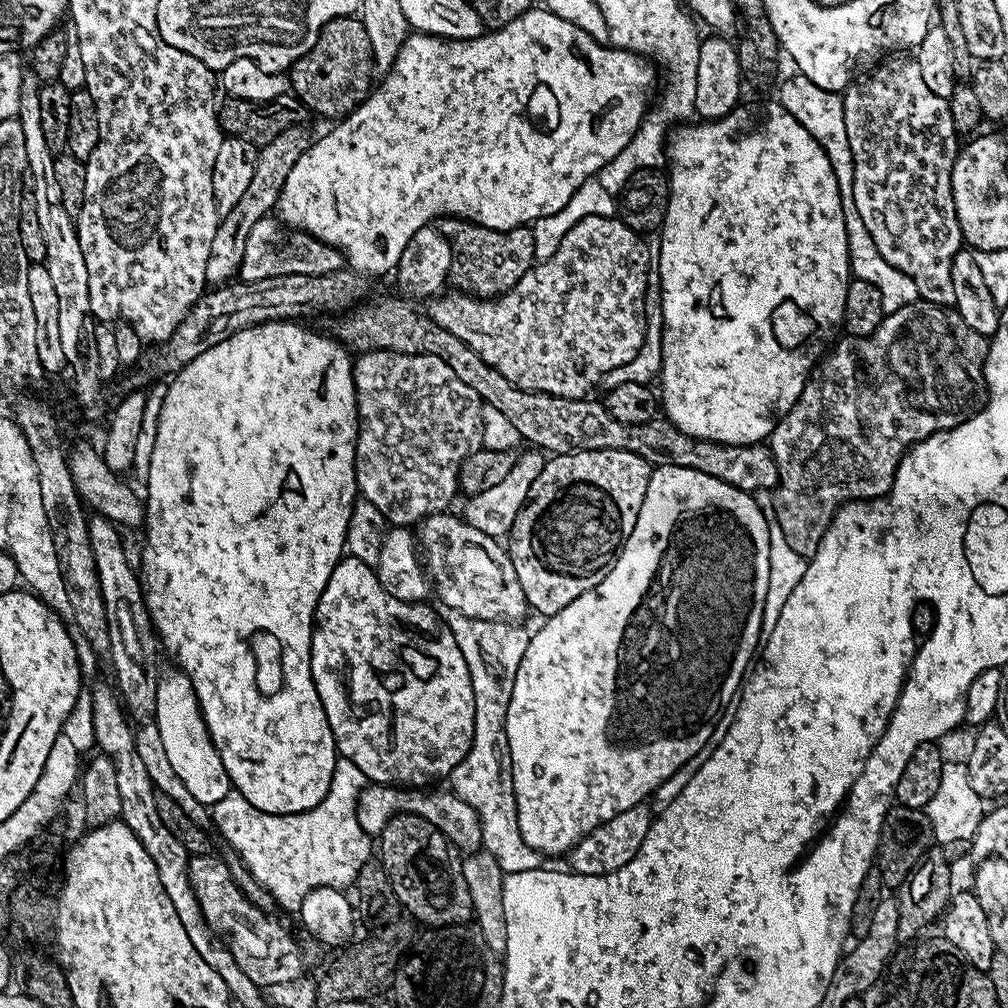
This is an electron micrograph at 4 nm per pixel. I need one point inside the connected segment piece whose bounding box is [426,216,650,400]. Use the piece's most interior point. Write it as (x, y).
(573, 317)

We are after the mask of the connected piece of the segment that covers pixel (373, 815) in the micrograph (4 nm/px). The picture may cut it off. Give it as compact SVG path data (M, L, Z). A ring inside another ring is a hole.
M369 783L360 791L356 813L358 826L362 826L362 830L369 838L379 837L380 831L386 826L386 822L390 822L390 818L405 815L421 816L439 832L445 832L461 853L471 854L483 845L482 826L478 814L452 790L424 793L424 790L409 790L404 786Z

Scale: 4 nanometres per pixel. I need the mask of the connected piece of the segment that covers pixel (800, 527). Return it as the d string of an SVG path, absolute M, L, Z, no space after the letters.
M919 299L910 306L902 306L902 310L887 313L878 330L874 330L874 334L848 336L843 339L837 339L831 351L812 369L798 402L794 402L791 410L775 421L770 437L770 447L780 475L780 482L774 489L774 518L782 534L786 534L786 542L790 542L790 546L794 546L794 550L798 550L798 554L806 558L811 558L816 553L822 542L822 534L826 534L834 514L842 505L854 500L876 500L879 496L884 496L892 489L902 458L918 441L933 436L935 432L949 432L954 426L969 420L975 412L980 412L988 402L984 363L988 353L989 337L978 334L978 330L970 330L970 326L966 326L966 322L962 322L962 318L954 310L939 304L931 304L929 300Z

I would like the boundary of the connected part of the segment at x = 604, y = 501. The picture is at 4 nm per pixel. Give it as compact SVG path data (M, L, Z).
M603 448L589 452L566 452L545 459L542 474L538 474L538 478L534 478L534 486L530 486L530 494L526 498L522 510L518 510L518 518L514 518L514 526L506 540L508 557L514 562L514 574L518 574L522 594L526 594L526 602L533 613L541 612L541 617L544 618L558 614L558 610L570 606L570 602L574 602L574 598L594 590L598 586L598 582L602 582L602 578L606 578L620 549L624 547L625 538L630 534L630 530L634 530L634 522L638 522L638 510L642 510L642 498L646 498L646 486L652 477L652 470L653 465L638 458L638 454L630 454L626 450Z

